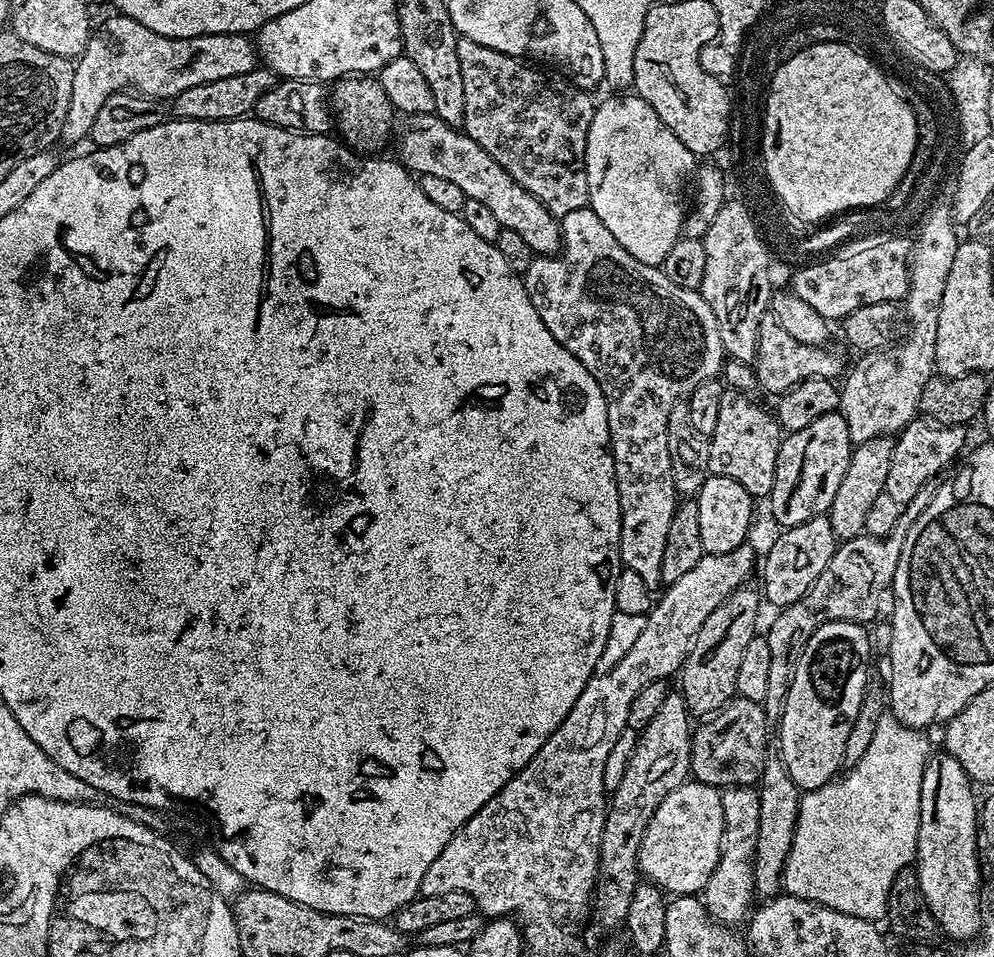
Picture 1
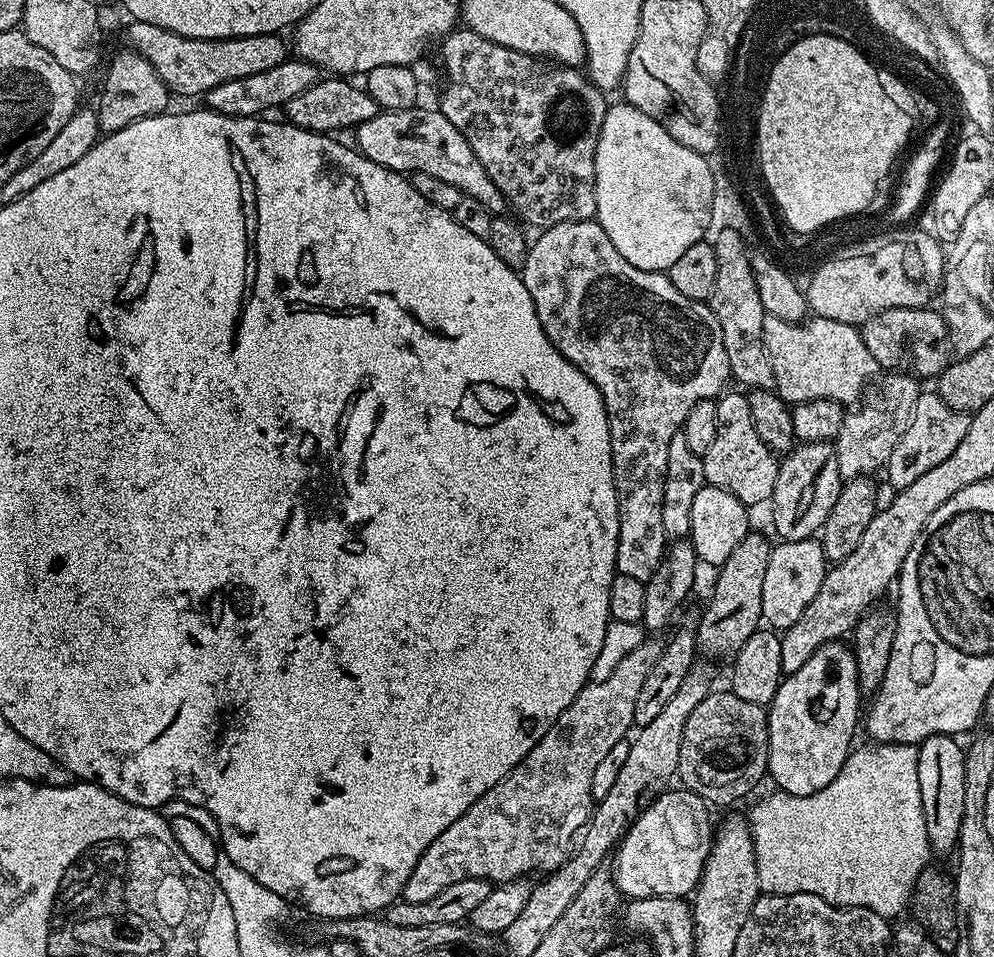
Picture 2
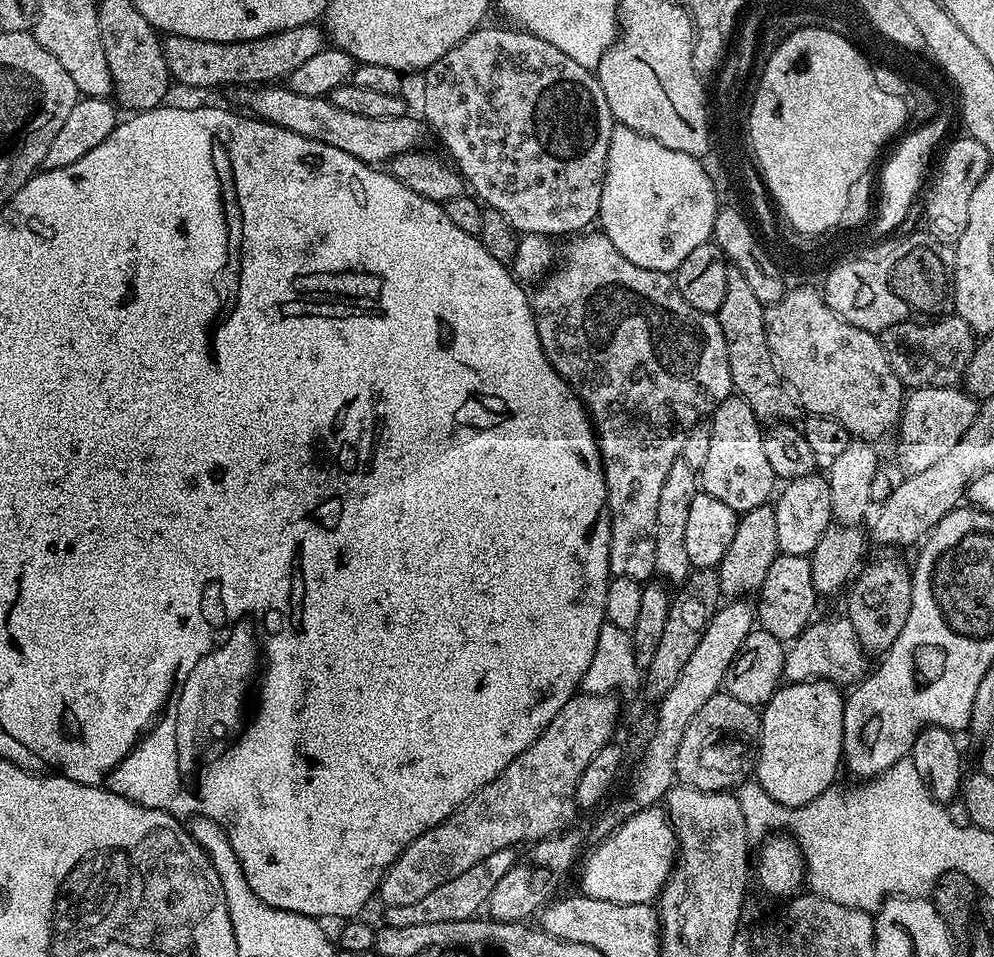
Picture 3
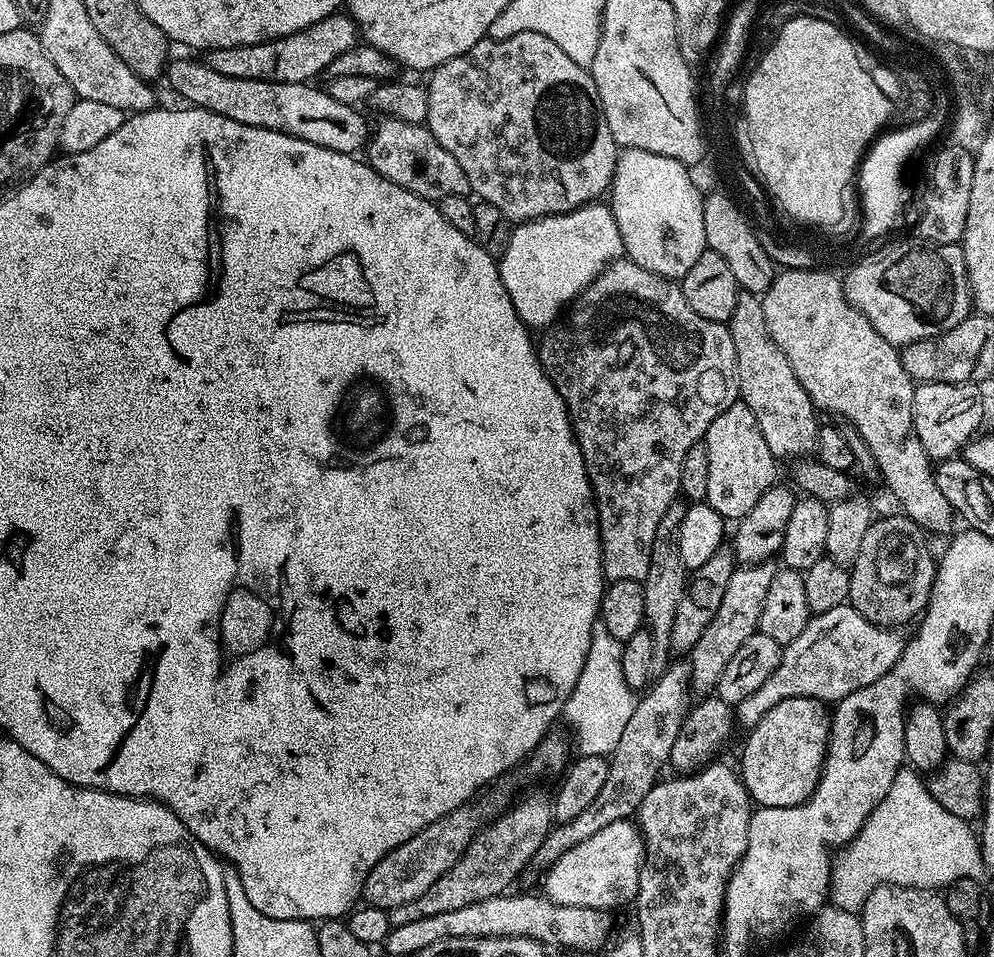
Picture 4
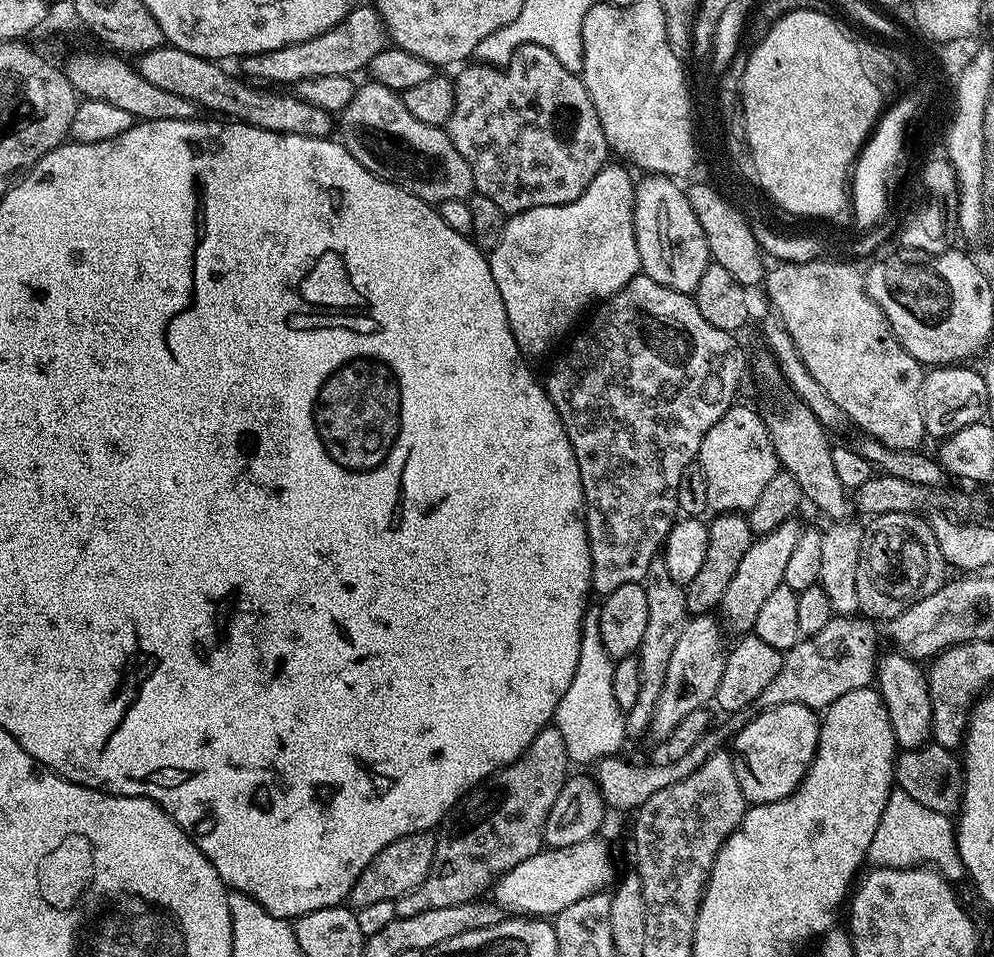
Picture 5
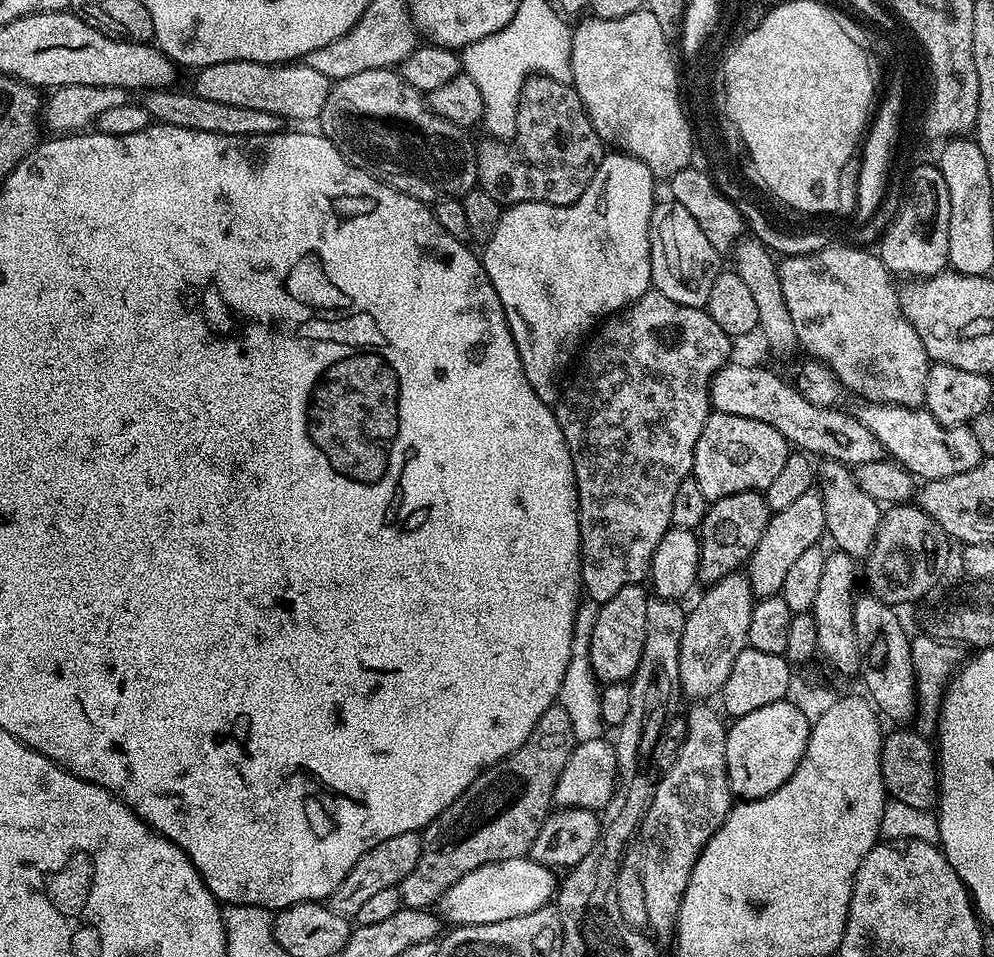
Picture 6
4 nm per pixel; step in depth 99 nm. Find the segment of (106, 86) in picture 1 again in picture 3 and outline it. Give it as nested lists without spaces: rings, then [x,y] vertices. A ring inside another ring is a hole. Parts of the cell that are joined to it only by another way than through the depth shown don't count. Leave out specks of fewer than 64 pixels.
[[[319,23],[294,26],[290,30],[275,32],[272,36],[263,36],[253,40],[239,40],[238,42],[210,42],[198,38],[165,35],[162,40],[168,75],[173,81],[185,84],[188,88],[216,88],[219,84],[244,84],[243,86],[268,86],[273,82],[283,81],[306,58],[313,57],[326,47],[326,33]]]

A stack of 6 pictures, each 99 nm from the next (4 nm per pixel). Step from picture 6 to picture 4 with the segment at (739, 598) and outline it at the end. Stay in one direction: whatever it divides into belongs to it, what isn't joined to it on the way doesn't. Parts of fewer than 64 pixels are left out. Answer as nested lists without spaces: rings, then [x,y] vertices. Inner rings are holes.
[[[669,663],[653,679],[647,691],[637,699],[634,715],[608,760],[606,786],[602,786],[598,798],[594,798],[594,802],[590,802],[590,806],[586,806],[586,810],[582,810],[578,818],[565,824],[557,823],[548,833],[546,842],[538,846],[535,863],[541,864],[541,869],[546,870],[562,853],[578,846],[578,842],[586,842],[590,834],[598,834],[598,830],[610,826],[610,822],[627,820],[639,813],[642,798],[646,798],[646,794],[650,794],[650,790],[656,787],[664,764],[666,768],[671,761],[674,738],[678,738],[678,730],[690,704],[688,696],[690,697],[689,665]]]

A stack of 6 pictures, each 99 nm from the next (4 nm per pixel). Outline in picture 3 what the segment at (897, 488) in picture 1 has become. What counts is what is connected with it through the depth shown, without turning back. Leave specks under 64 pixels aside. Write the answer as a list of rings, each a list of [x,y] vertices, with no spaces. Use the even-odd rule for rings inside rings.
[[[960,386],[911,389],[904,397],[904,411],[900,413],[898,425],[900,441],[896,444],[900,464],[905,468],[903,471],[908,474],[921,472],[939,462],[959,442],[962,434],[970,430],[977,407],[977,397]]]

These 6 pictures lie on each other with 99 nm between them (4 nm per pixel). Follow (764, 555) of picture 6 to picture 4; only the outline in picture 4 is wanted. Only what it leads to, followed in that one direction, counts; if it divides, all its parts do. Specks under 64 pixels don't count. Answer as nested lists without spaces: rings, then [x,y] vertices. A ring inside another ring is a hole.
[[[775,563],[745,564],[737,567],[730,578],[730,586],[726,586],[726,594],[722,594],[722,603],[718,606],[718,614],[714,614],[710,626],[702,630],[702,638],[698,638],[690,653],[690,688],[693,693],[712,694],[716,691],[716,683],[726,670],[726,662],[734,658],[734,653],[750,634],[758,631],[762,602],[766,602],[766,593],[770,590],[770,582],[778,568]]]

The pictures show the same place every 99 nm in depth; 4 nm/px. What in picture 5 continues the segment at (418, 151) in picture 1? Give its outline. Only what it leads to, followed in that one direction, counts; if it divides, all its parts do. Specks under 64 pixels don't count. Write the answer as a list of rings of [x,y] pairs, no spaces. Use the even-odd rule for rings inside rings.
[[[171,46],[145,52],[138,60],[139,74],[142,78],[146,78],[146,82],[167,90],[169,94],[190,98],[190,102],[194,102],[197,109],[204,111],[205,108],[208,111],[205,113],[281,134],[289,132],[299,136],[325,138],[333,135],[333,113],[322,110],[318,106],[310,106],[310,102],[301,100],[295,94],[283,96],[280,93],[283,91],[253,86],[243,79],[235,80],[224,68],[227,67],[221,66],[215,60],[204,60],[198,54],[186,54],[186,50],[178,50]]]

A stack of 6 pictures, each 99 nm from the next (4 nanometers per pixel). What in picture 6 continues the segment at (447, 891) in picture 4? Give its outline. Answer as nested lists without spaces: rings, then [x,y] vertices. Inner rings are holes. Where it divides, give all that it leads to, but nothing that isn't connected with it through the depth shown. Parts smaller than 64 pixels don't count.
[[[559,702],[552,704],[550,710],[538,718],[538,726],[534,726],[530,738],[526,738],[526,742],[514,750],[514,754],[485,770],[449,808],[442,810],[434,822],[423,828],[418,866],[414,866],[414,870],[410,870],[410,874],[406,874],[404,881],[398,885],[401,905],[406,908],[431,909],[440,896],[446,894],[446,890],[450,890],[458,878],[470,874],[470,870],[478,870],[478,866],[486,866],[490,862],[506,862],[510,858],[528,856],[534,838],[538,838],[538,830],[542,830],[548,813],[553,811],[552,799],[558,774],[562,774],[562,766],[566,766],[566,758],[570,758],[577,743],[566,710]]]

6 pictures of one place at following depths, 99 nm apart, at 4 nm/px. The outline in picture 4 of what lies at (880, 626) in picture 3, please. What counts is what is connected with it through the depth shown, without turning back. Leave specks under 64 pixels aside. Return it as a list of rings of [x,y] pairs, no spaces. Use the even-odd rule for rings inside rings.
[[[895,515],[873,519],[866,538],[862,538],[862,546],[858,546],[858,554],[852,559],[848,578],[848,603],[862,618],[883,628],[911,625],[928,607],[936,577],[937,561],[923,544],[925,533],[909,516]]]

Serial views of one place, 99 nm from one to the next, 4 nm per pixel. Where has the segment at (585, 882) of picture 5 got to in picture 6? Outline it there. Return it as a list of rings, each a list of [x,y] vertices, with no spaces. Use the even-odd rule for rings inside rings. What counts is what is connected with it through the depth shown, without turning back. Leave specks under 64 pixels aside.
[[[519,856],[506,862],[478,866],[478,870],[470,870],[470,874],[458,878],[458,882],[440,896],[438,912],[452,926],[506,922],[506,918],[534,914],[534,910],[549,907],[557,891],[558,876],[553,869],[534,862],[528,856]]]

